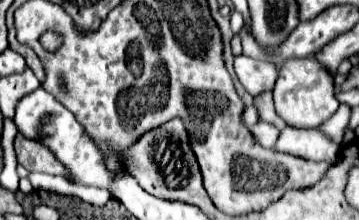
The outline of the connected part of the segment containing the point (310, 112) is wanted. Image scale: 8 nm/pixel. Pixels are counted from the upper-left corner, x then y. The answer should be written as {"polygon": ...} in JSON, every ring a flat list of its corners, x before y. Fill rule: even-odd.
{"polygon":[[288,59,278,75,274,85,274,105,276,113,296,129,318,129,324,121,332,117,338,109,338,99,332,91,332,77,328,71,314,59]]}

